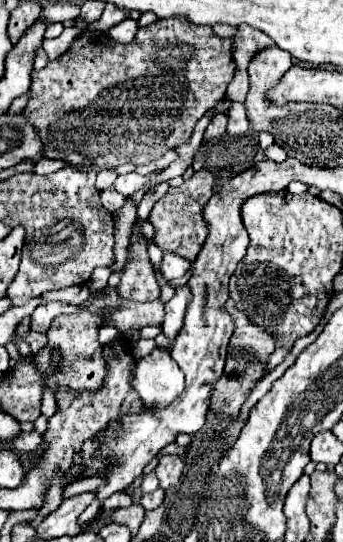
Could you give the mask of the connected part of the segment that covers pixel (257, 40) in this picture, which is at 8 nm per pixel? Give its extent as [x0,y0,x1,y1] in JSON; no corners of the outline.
[232,25,274,69]

